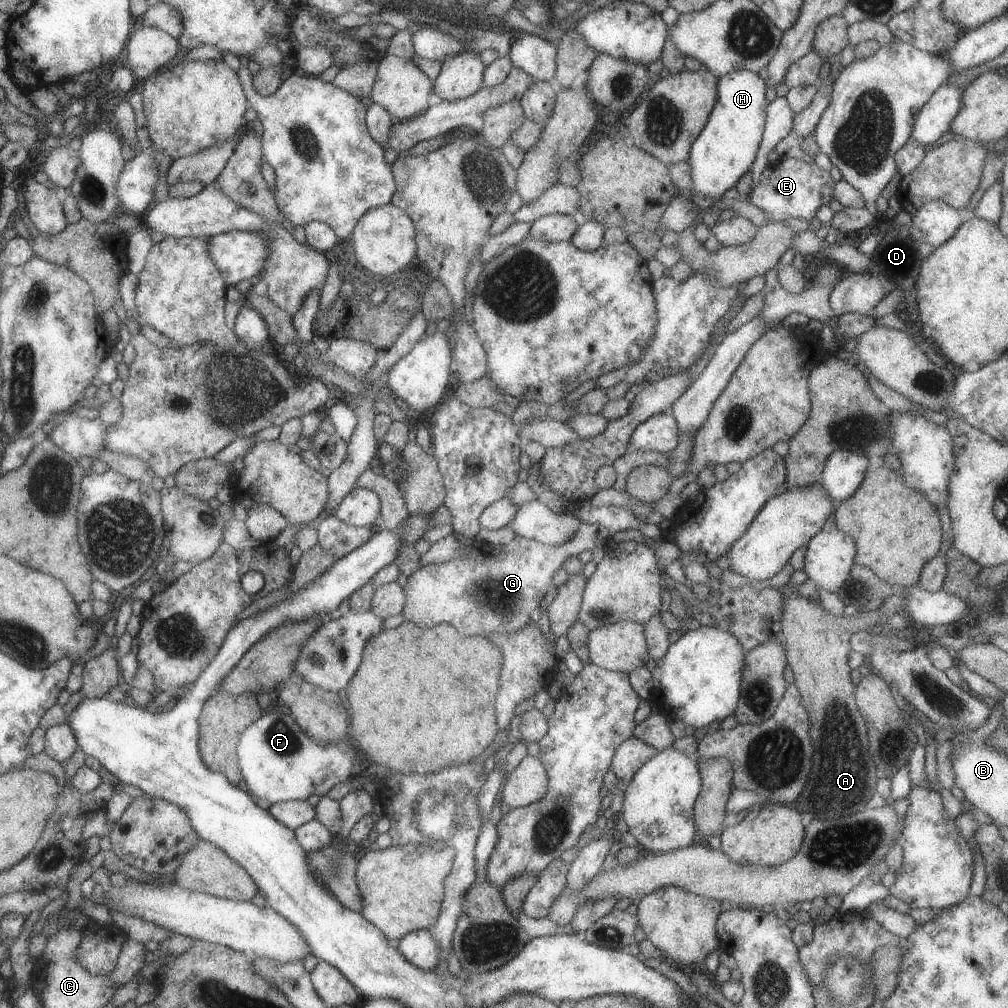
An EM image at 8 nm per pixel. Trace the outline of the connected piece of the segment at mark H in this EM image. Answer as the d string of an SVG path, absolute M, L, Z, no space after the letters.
M738 70L717 77L716 103L710 110L703 130L701 130L699 136L695 138L690 146L690 155L687 163L690 166L692 190L687 192L688 195L699 193L719 199L723 192L736 184L739 177L743 176L747 170L750 170L757 147L762 139L767 105L765 82L757 73Z

